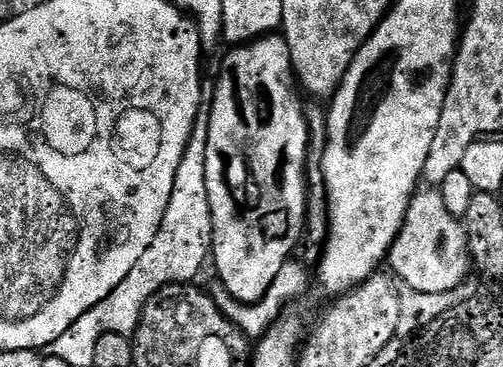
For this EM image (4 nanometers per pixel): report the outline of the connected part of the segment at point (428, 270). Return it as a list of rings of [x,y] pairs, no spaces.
[[[438,189],[419,190],[410,202],[410,209],[406,214],[406,221],[388,256],[388,267],[391,272],[409,290],[420,290],[421,292],[443,292],[444,290],[456,290],[461,288],[466,278],[472,275],[472,258],[470,256],[470,239],[466,236],[466,228],[463,220],[453,215],[442,202],[442,192]]]

